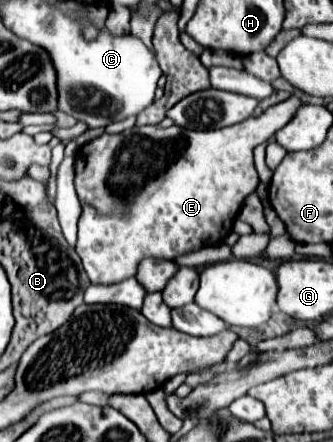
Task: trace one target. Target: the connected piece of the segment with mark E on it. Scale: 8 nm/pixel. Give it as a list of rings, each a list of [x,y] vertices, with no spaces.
[[[291,96],[265,110],[257,118],[247,118],[235,126],[219,130],[187,130],[133,126],[121,134],[103,134],[85,144],[75,158],[75,188],[81,202],[77,254],[93,284],[115,284],[135,276],[139,260],[155,256],[171,260],[175,256],[195,252],[209,244],[219,244],[233,230],[235,216],[243,200],[255,192],[259,184],[253,166],[253,148],[267,142],[283,128],[301,106],[299,98]]]

